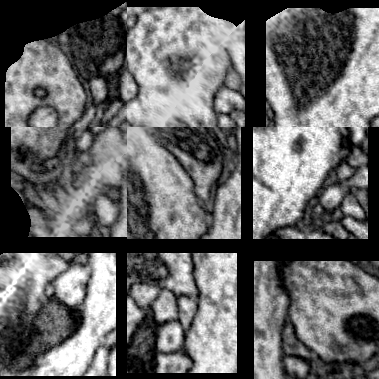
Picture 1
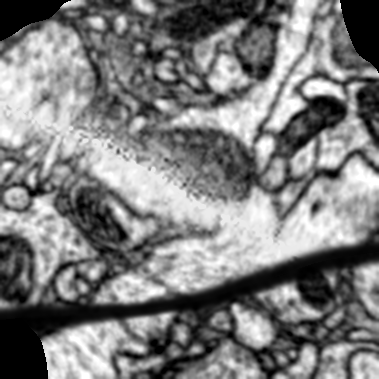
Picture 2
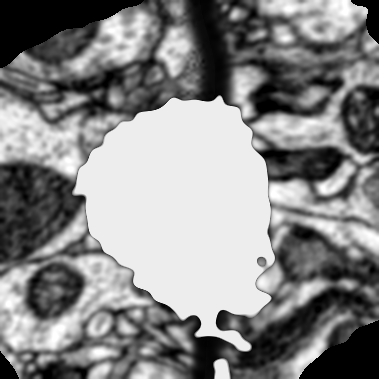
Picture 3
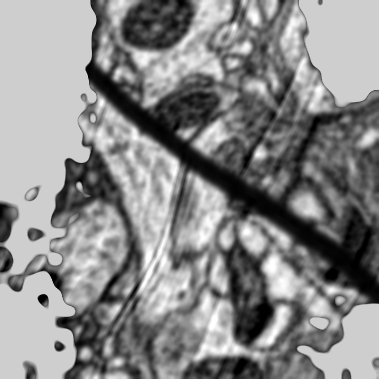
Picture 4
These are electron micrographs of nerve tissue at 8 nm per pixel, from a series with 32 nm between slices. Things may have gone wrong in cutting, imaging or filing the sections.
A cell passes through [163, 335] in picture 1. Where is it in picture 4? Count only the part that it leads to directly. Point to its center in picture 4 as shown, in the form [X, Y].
[217, 275]

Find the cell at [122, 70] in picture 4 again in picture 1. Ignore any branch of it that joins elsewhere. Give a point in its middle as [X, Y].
[227, 100]

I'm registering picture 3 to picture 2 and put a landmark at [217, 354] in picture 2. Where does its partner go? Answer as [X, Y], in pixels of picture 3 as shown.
[132, 60]

